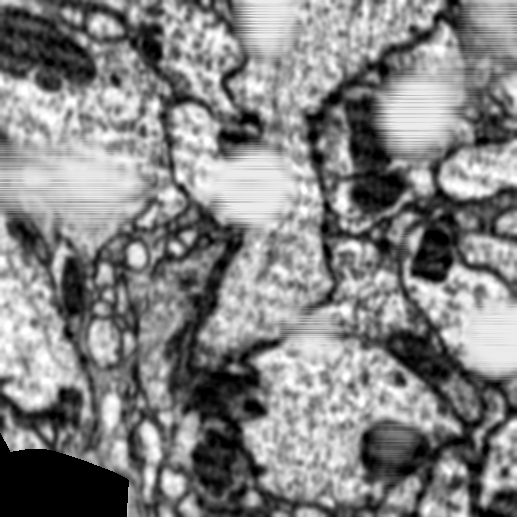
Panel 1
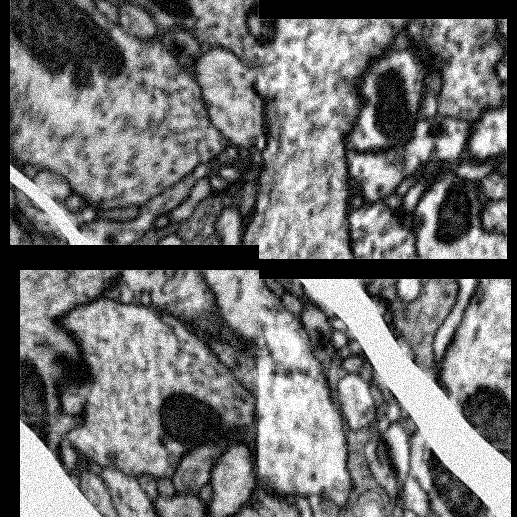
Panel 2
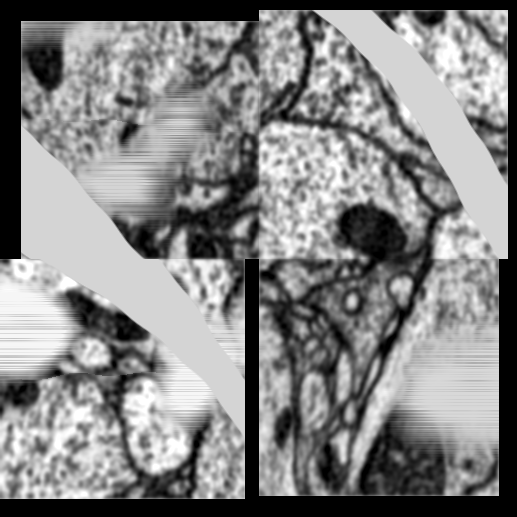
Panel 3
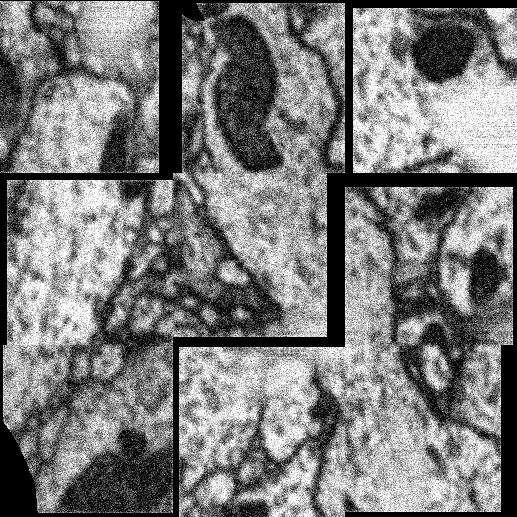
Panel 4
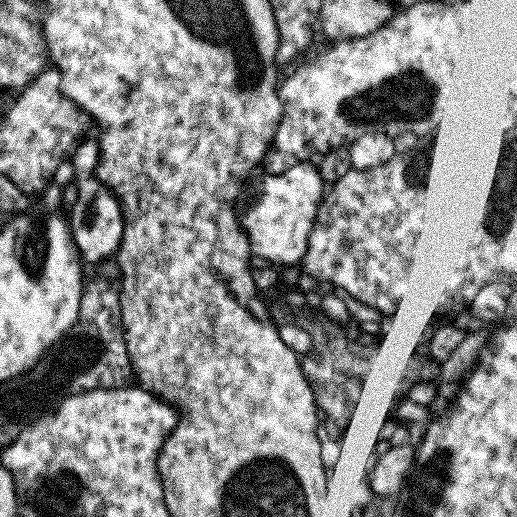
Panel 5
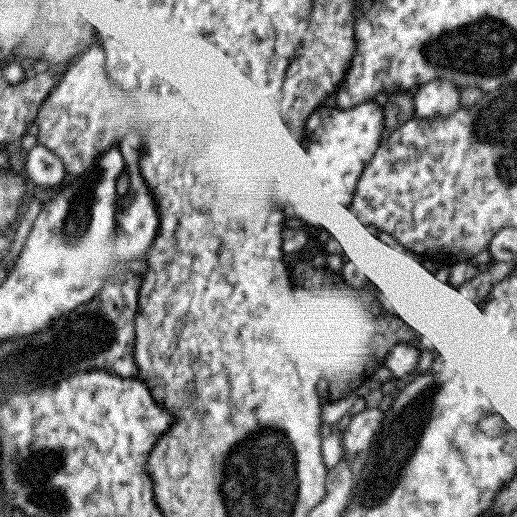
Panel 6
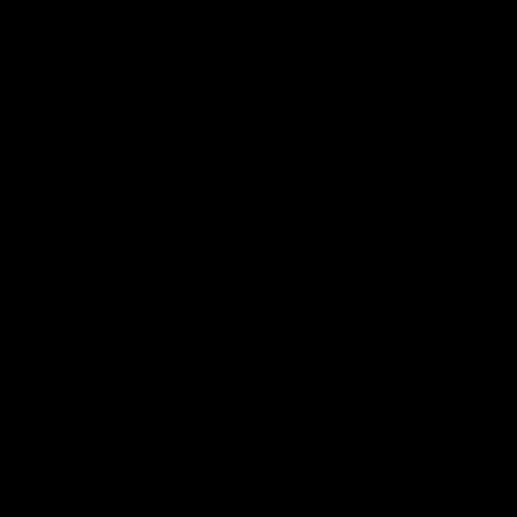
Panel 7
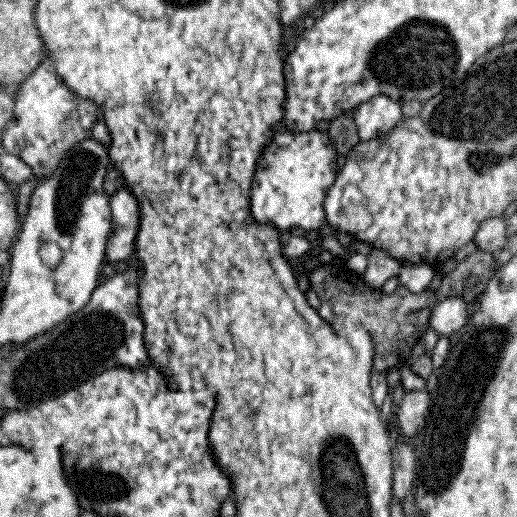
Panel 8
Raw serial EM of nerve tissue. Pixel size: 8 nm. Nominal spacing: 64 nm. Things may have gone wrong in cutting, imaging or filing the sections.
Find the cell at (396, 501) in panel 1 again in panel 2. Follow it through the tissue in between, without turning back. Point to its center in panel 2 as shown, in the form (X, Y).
(195, 468)

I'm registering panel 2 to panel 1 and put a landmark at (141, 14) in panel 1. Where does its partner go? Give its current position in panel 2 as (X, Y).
(166, 10)

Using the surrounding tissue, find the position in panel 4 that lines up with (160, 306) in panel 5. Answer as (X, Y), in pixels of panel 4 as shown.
(358, 265)

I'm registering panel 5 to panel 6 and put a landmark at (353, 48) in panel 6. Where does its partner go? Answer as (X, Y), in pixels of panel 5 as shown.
(278, 116)

